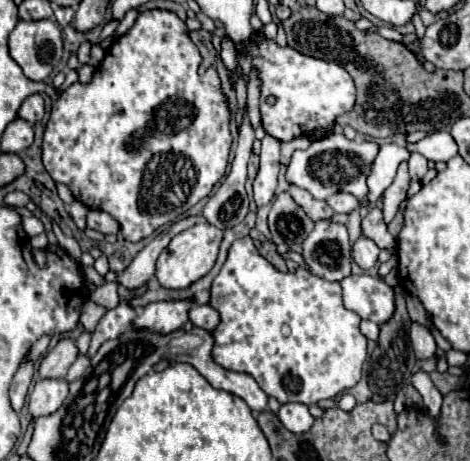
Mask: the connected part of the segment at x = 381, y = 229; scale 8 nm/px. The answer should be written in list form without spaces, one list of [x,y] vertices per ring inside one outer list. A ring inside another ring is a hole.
[[[371,208],[369,214],[363,218],[361,222],[361,228],[363,228],[363,234],[371,240],[375,240],[375,244],[379,248],[387,248],[395,254],[395,238],[389,234],[385,222],[383,222],[383,212],[381,208]]]

